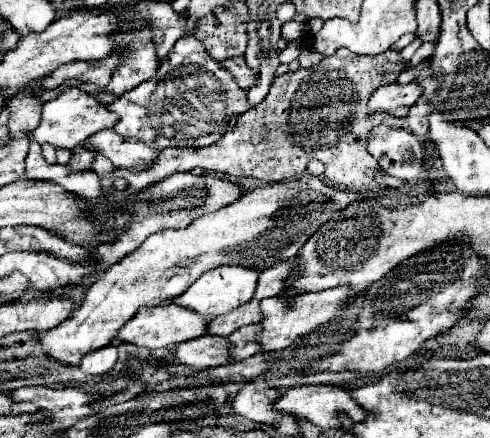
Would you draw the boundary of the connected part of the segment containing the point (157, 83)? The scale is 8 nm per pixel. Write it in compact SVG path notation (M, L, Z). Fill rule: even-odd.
M194 36L180 38L174 44L172 54L178 58L188 58L186 62L196 64L198 70L186 70L182 76L174 78L152 78L140 84L140 88L118 96L112 104L108 104L108 110L116 112L118 116L114 130L122 136L132 136L144 144L152 144L156 150L170 146L208 146L224 134L232 114L244 114L254 106L248 102L246 92L236 84L236 80L232 80L232 74L220 62L214 62L208 56L208 52L204 52L204 44L200 44L200 40ZM212 64L216 64L216 68L212 68Z

